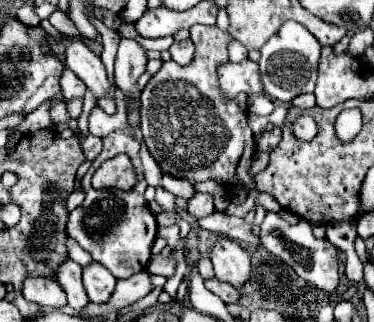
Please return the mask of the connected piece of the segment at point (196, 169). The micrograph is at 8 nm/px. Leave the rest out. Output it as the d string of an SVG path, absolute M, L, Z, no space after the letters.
M196 24L189 29L195 44L193 62L179 66L165 62L141 94L141 132L159 168L191 184L215 180L229 188L251 190L251 162L255 154L253 132L247 126L247 94L225 98L217 82L217 66L227 62L229 32Z

